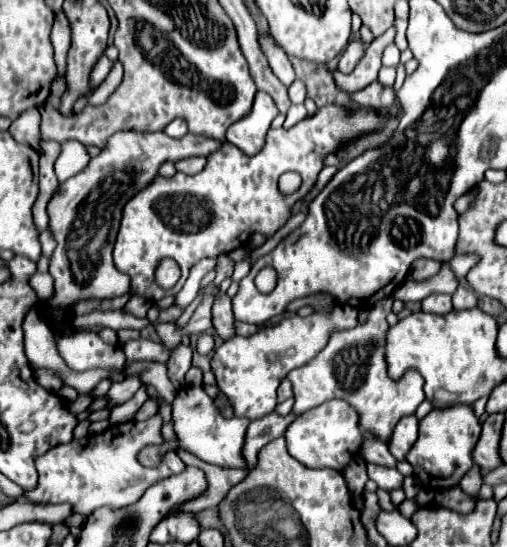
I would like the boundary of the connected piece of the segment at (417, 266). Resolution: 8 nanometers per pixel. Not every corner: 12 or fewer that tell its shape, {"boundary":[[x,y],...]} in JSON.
{"boundary":[[421,258],[413,262],[409,276],[427,280],[435,276],[441,262]]}

